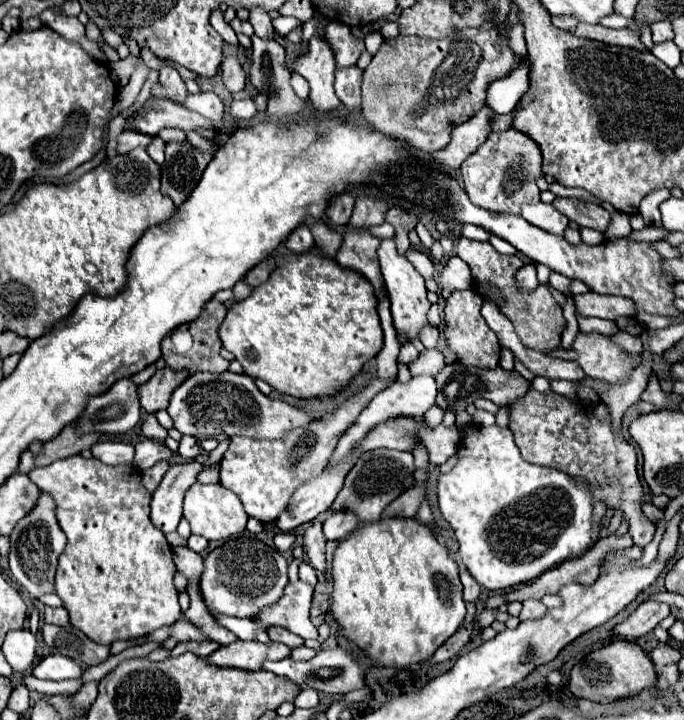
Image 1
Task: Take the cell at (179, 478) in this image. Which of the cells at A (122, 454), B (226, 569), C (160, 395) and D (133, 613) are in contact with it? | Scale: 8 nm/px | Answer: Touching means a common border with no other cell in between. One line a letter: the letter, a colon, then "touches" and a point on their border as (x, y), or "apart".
A: apart
B: apart
C: apart
D: touches (150, 518)

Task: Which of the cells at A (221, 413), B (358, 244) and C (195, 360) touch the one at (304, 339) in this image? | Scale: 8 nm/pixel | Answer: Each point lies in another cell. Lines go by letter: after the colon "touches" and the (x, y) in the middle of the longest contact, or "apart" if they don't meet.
A: touches (248, 375)
B: touches (362, 275)
C: touches (219, 327)

